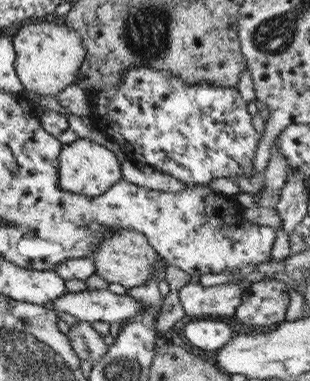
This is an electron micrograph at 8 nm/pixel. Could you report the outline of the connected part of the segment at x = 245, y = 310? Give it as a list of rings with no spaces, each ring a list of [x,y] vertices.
[[[265,277],[248,283],[233,315],[239,324],[274,329],[285,321],[289,295],[286,284]]]

